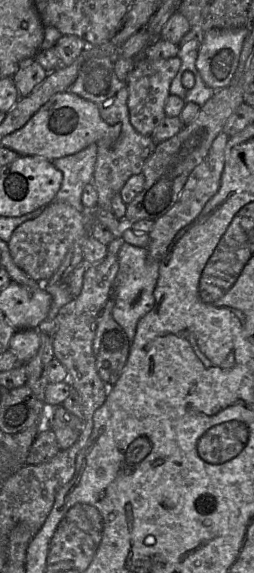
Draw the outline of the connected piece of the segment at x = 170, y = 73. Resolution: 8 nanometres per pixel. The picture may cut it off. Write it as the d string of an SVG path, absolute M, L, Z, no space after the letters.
M177 56L159 60L144 57L134 63L134 68L126 81L128 89L127 106L130 123L141 135L151 135L165 118L164 106L170 95L169 87L180 65L181 61Z

